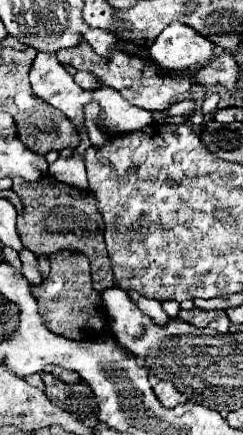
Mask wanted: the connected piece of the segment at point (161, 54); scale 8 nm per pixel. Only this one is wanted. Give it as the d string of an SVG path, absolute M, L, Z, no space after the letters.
M171 22L151 44L149 56L165 68L203 66L213 58L215 44L191 26Z

